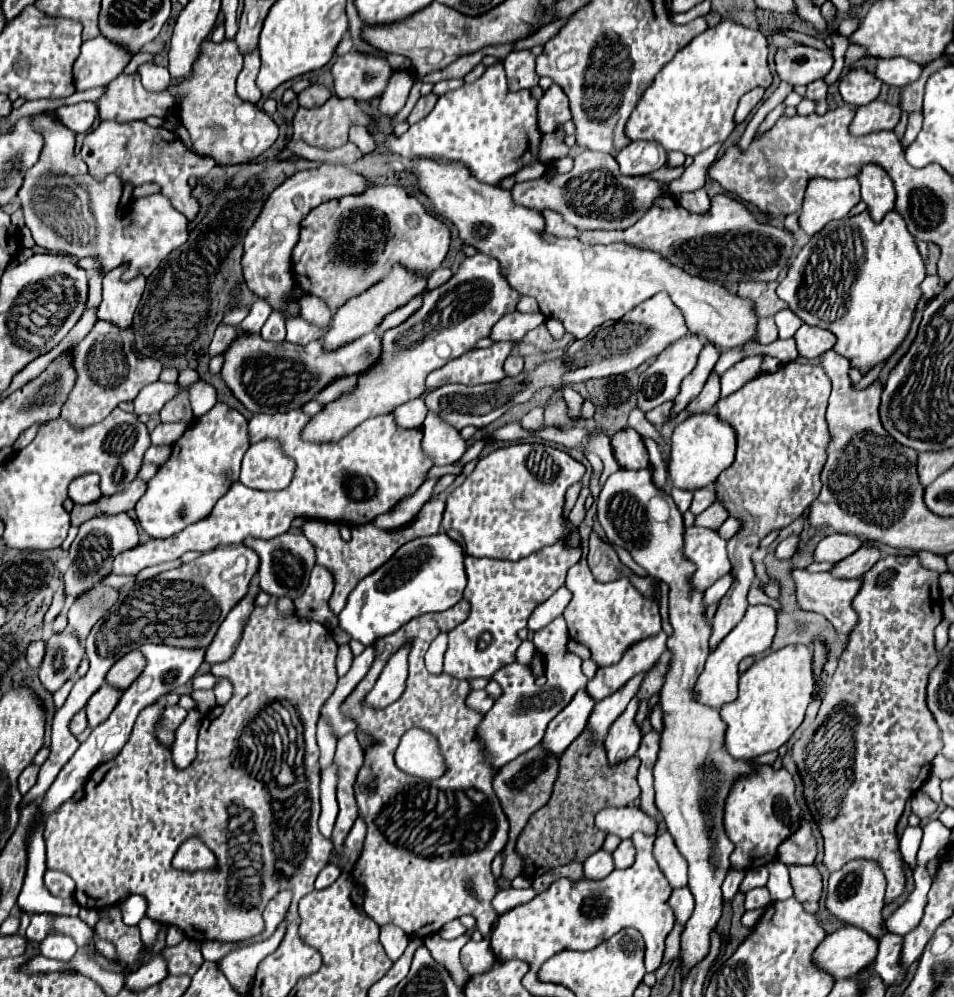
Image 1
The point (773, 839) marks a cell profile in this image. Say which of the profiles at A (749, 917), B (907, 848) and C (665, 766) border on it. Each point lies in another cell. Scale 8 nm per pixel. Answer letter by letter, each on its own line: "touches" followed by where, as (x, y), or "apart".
A: apart
B: apart
C: touches (724, 805)

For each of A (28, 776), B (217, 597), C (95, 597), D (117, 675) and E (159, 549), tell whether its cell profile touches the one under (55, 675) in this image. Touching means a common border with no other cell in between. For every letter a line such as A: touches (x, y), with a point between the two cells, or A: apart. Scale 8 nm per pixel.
A: apart
B: touches (84, 648)
C: touches (75, 634)
D: apart
E: apart

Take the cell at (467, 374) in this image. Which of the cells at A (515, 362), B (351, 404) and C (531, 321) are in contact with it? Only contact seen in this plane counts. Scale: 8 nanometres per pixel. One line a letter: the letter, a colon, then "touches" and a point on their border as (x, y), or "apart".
A: touches (503, 364)
B: touches (451, 359)
C: touches (504, 340)

